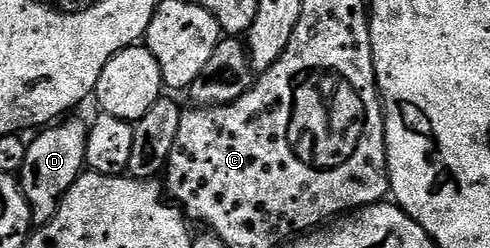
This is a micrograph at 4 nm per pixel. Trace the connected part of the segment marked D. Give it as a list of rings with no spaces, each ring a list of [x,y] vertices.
[[[66,118],[61,122],[55,123],[53,126],[43,127],[35,135],[39,136],[34,141],[31,139],[26,146],[26,157],[24,158],[24,166],[20,173],[20,183],[24,198],[30,207],[30,219],[38,226],[52,222],[52,218],[56,214],[64,194],[68,194],[68,190],[78,181],[78,177],[82,175],[86,168],[86,133],[88,131],[88,124],[85,119],[83,121],[70,119],[74,118]]]

